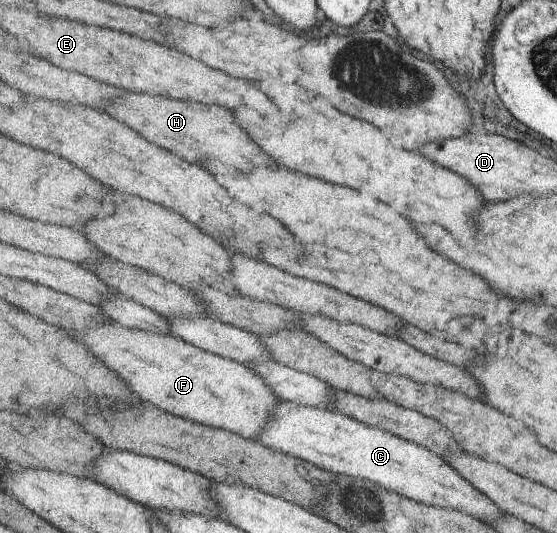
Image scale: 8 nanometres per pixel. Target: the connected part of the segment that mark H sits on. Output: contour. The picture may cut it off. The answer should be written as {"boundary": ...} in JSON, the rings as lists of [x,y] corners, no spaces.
{"boundary":[[[124,93],[114,103],[106,105],[102,111],[110,113],[120,123],[126,123],[130,129],[138,129],[142,137],[162,145],[164,149],[172,149],[180,157],[188,157],[188,161],[200,155],[212,155],[224,161],[226,165],[234,165],[238,171],[252,171],[256,167],[276,165],[272,157],[268,157],[250,137],[248,133],[236,125],[232,115],[218,105],[202,105],[192,101],[178,101],[170,97],[146,95],[146,93]]]}

